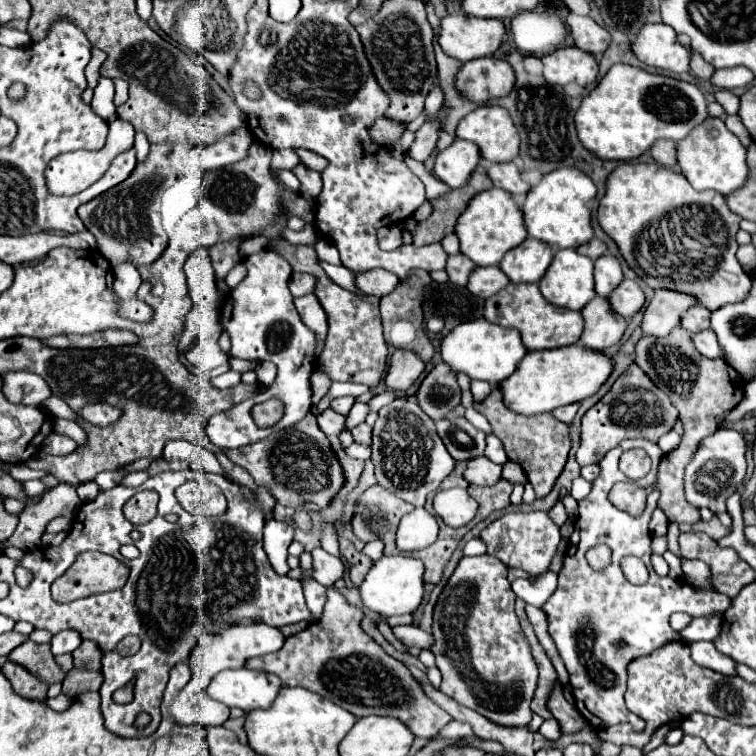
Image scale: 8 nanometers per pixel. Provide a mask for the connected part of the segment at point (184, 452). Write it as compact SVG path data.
M177 439L177 441L167 441L165 449L163 449L163 457L165 459L187 459L195 453L195 445L189 443L189 441L183 441L183 439Z

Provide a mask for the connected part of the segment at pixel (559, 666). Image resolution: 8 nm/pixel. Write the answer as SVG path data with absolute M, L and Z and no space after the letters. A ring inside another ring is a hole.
M527 605L527 617L529 617L529 621L531 621L533 629L535 629L535 635L537 635L539 643L541 643L543 649L547 651L547 655L549 655L549 659L551 659L555 671L557 671L557 677L559 677L561 685L567 685L567 671L565 671L563 661L561 661L561 657L559 657L559 653L557 653L557 649L555 649L555 643L551 641L551 637L549 637L549 633L547 633L547 621L545 621L543 611L541 611L539 607Z

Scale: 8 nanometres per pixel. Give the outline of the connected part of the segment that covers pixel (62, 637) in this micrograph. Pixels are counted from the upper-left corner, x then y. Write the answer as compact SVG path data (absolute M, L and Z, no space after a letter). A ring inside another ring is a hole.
M75 629L61 631L61 633L53 635L53 639L51 639L51 651L55 655L59 655L59 653L73 653L79 645L81 645L81 635Z

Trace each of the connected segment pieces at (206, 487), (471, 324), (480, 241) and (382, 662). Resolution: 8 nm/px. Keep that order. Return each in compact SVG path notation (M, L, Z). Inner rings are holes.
M203 475L197 479L185 481L175 491L175 497L185 511L203 515L203 517L215 517L223 513L227 507L223 491L215 483L207 481Z
M475 319L453 327L441 341L441 359L451 367L453 373L465 373L471 379L483 379L491 385L497 385L501 379L507 379L515 371L519 359L527 353L519 339L519 331L503 329L487 319Z
M487 189L483 193L477 193L459 215L455 235L459 237L461 253L467 255L475 265L497 265L509 249L513 249L527 237L527 229L523 225L521 209L513 201L513 197L503 189Z
M329 589L323 619L311 623L305 631L287 637L279 651L249 659L245 667L273 673L283 681L283 685L289 687L307 687L309 691L315 691L335 705L347 709L355 717L373 713L389 715L403 721L415 737L433 739L437 731L451 721L451 717L439 705L427 699L427 695L423 695L421 685L401 661L385 653L381 645L373 643L373 639L361 631L361 619L361 609L351 607L341 593Z

